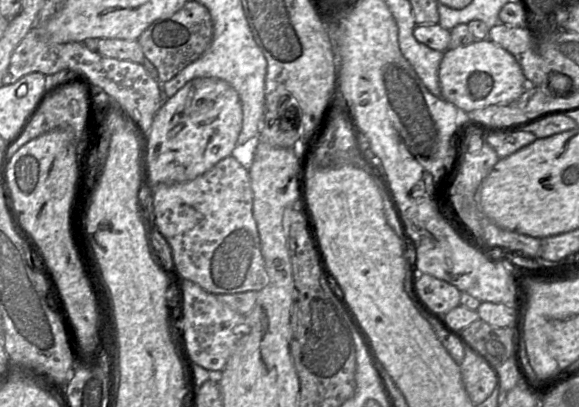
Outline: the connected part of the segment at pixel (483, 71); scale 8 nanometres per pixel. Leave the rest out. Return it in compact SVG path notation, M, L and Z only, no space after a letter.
M488 38L445 51L439 67L439 83L442 98L465 112L511 103L528 89L528 80L515 57Z

